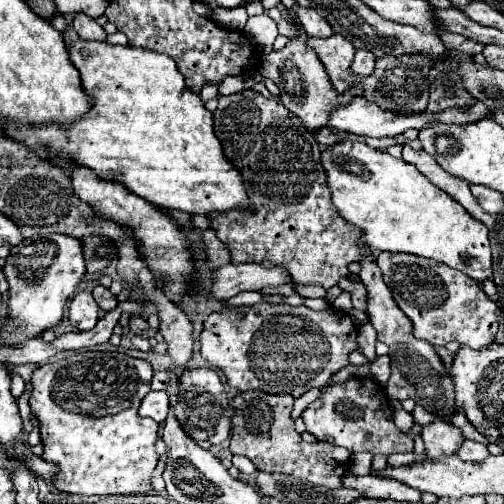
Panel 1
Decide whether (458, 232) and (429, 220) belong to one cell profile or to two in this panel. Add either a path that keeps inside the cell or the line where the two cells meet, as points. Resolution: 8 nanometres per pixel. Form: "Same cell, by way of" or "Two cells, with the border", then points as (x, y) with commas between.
Same cell, by way of (444, 233)

